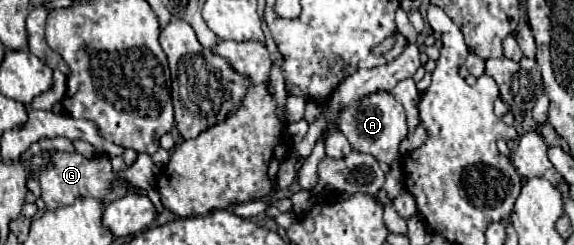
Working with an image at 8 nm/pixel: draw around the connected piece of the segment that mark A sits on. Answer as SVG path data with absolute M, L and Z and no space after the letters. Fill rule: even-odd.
M376 92L366 98L360 98L354 106L340 112L340 130L348 138L354 150L362 150L364 154L374 154L378 162L392 166L400 158L400 142L408 134L406 114L400 102L394 100L390 92Z

